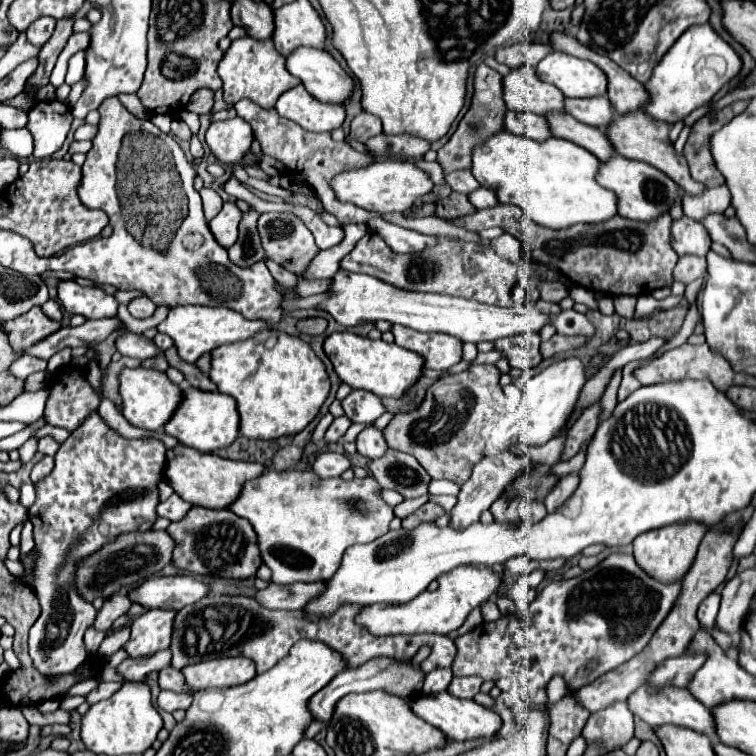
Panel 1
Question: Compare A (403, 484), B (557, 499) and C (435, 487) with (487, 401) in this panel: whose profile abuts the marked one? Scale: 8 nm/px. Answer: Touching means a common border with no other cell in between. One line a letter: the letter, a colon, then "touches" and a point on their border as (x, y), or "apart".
A: touches (413, 457)
B: apart
C: touches (446, 479)

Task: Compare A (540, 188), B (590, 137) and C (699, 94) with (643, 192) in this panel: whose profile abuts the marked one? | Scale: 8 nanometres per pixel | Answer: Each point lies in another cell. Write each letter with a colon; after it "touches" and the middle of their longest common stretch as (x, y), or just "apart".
A: touches (608, 189)
B: touches (609, 160)
C: apart

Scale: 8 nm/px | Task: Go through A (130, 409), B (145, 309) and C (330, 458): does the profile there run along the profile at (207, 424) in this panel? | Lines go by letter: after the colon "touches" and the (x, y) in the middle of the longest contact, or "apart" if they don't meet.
A: touches (174, 409)
B: apart
C: apart

